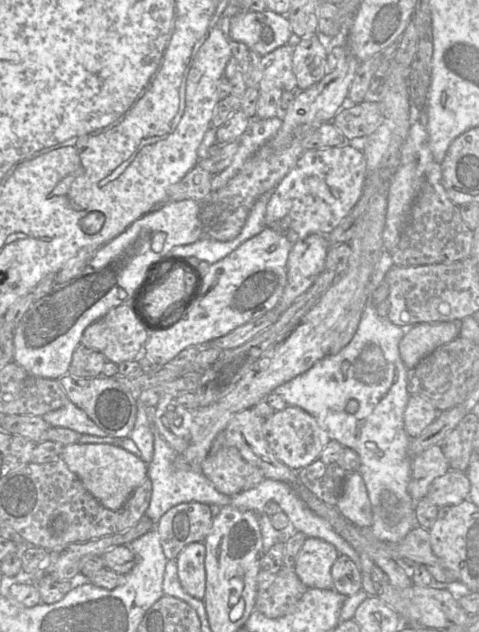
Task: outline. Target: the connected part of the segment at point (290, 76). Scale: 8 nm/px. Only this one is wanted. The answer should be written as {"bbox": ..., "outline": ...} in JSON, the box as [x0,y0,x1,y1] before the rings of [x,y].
{"bbox":[256,44,297,119],"outline":[[[285,44],[262,56],[256,109],[256,115],[260,119],[283,118],[281,96],[284,92],[297,88],[292,67],[293,53],[294,44]]]}

